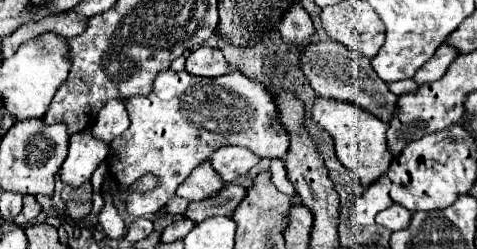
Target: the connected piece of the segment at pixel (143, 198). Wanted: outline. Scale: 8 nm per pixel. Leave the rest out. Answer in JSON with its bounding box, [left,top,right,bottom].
[107,70,289,218]

